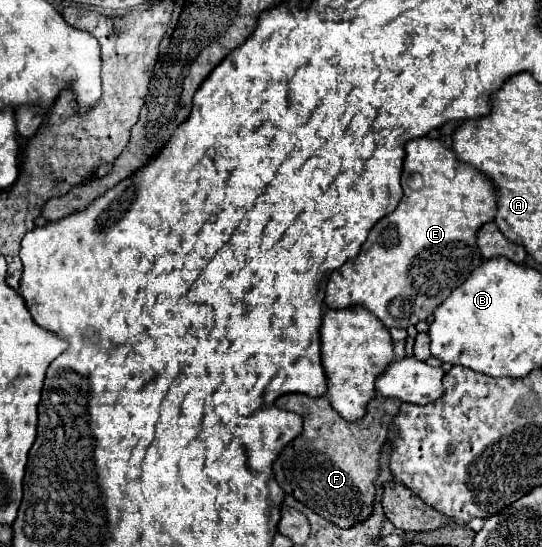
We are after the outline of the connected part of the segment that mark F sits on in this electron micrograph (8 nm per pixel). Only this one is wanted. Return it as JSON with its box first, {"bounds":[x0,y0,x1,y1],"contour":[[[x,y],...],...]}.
{"bounds":[272,394,400,528],"contour":[[[376,394],[368,404],[366,414],[348,422],[330,406],[328,396],[280,396],[276,400],[278,408],[296,412],[304,418],[302,434],[284,446],[272,466],[280,488],[340,528],[350,528],[366,520],[374,502],[372,482],[378,476],[378,456],[386,442],[390,420],[398,414],[400,404],[398,398],[388,400],[386,396]]]}

